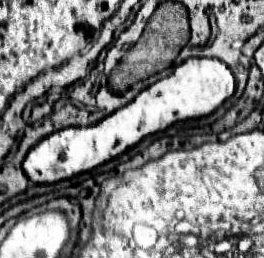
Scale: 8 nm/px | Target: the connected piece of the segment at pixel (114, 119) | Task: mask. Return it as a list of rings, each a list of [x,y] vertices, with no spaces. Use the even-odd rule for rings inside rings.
[[[189,58],[181,66],[177,66],[171,76],[147,86],[129,104],[115,110],[101,122],[79,128],[63,128],[43,138],[29,150],[27,158],[23,160],[23,170],[35,184],[53,184],[73,178],[119,156],[127,148],[135,146],[141,138],[161,132],[179,120],[211,114],[233,92],[235,76],[227,68],[227,64],[217,58]]]

